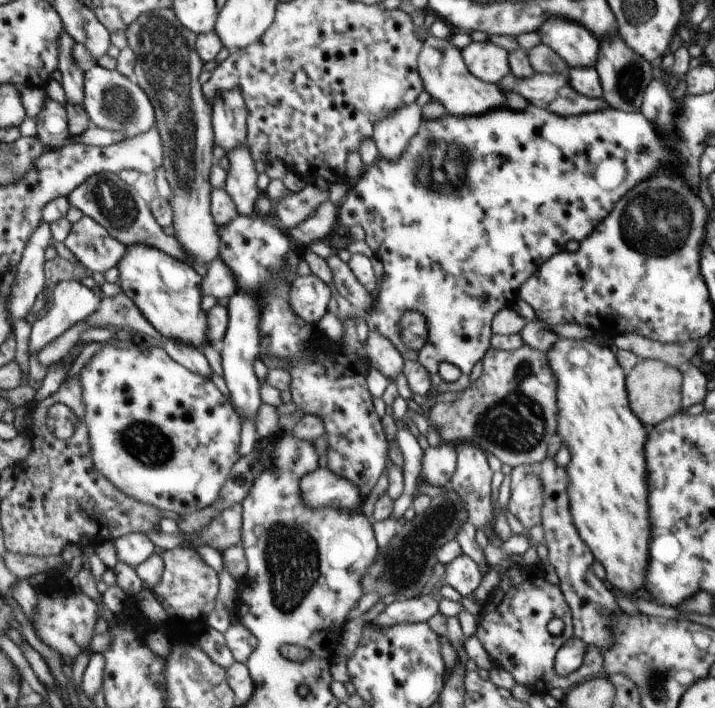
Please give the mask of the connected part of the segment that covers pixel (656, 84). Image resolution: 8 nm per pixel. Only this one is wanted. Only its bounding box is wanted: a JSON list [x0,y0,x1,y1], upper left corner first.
[642,80,674,134]

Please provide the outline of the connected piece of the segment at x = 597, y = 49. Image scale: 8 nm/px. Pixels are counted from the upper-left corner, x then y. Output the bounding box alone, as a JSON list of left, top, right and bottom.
[536,18,603,68]

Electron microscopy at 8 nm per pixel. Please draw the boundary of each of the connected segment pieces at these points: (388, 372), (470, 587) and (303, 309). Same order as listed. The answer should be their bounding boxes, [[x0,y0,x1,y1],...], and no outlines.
[[365,332,405,381],[442,553,480,596],[291,274,332,325]]

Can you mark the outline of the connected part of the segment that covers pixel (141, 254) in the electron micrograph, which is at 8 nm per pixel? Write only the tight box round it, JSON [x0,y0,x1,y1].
[118,244,211,350]

